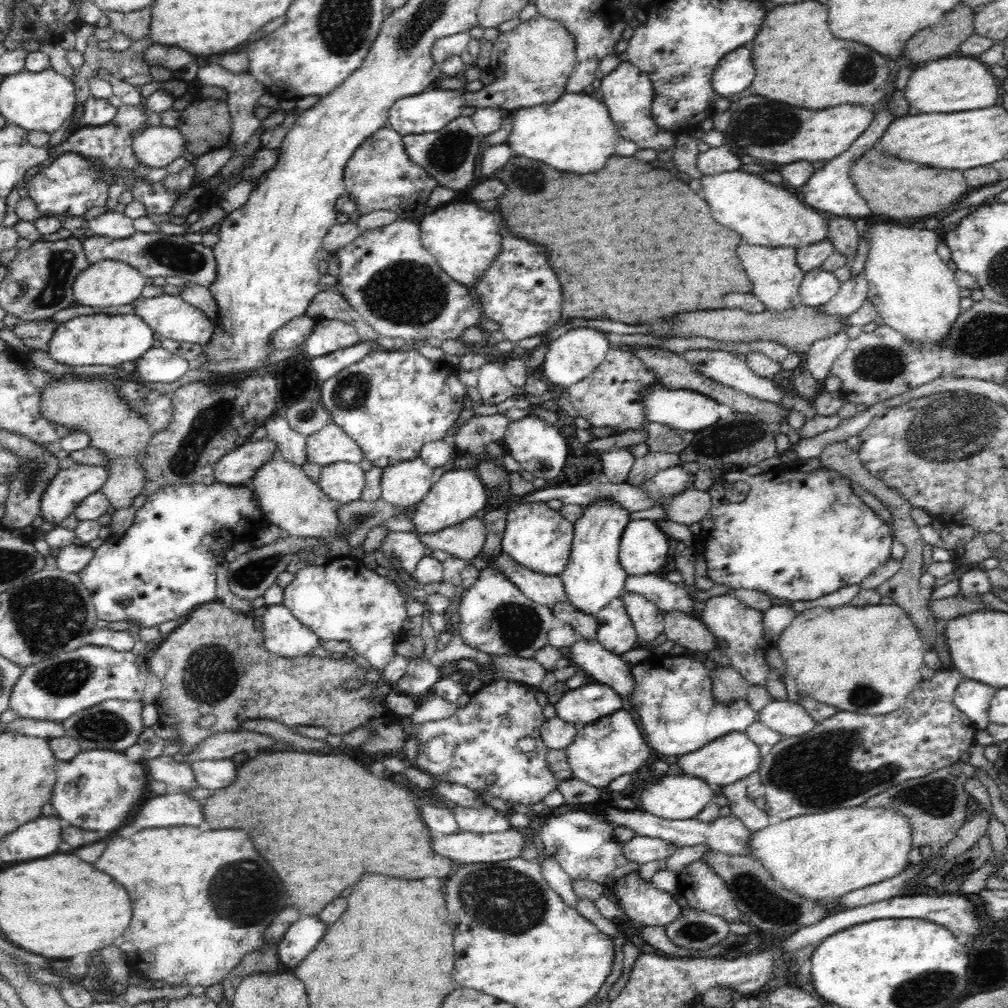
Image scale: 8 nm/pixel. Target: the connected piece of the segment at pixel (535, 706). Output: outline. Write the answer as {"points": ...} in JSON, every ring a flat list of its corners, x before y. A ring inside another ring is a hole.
{"points":[[500,679,484,684,476,692,471,694,468,704,460,706,456,712,436,722,424,722,415,724,411,717,402,717,403,726,406,727,408,738,418,739,418,748,415,767,421,771,428,771,430,775,438,776,438,781,458,783,478,791,488,790,492,797,498,797,512,804,534,804,542,801,552,790,557,788,557,778,546,764,549,748,540,737,540,728,547,718,542,713,542,708,536,699,538,688,525,685,516,681],[522,738,534,738,536,746,530,752,523,752,518,747,518,740]]}

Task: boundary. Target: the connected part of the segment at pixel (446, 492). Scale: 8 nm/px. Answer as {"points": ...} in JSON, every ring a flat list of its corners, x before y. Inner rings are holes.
{"points":[[472,466,458,468,458,470,454,468,443,473,438,482,432,485,428,494,417,505,417,509,411,518,416,531,418,533,440,532,444,528,474,517,478,511,482,510,488,504,488,491,486,491,486,488,487,486,480,480,480,476,478,476,476,469]]}

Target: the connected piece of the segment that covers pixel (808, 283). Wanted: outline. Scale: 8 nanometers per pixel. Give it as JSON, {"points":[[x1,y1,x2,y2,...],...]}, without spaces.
{"points":[[820,269,805,272,799,288,801,304,820,307,838,292,840,285,833,272]]}

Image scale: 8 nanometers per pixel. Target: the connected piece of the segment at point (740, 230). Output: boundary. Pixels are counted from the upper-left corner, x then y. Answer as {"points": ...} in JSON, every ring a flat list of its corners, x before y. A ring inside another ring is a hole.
{"points":[[722,171,717,174,702,175,701,190,704,190,705,198,712,208,712,216,718,224,733,230,741,236,741,240,756,246,791,246,799,248,828,239,828,217,826,214,816,211,806,204,798,196,797,192,787,187,775,186,766,182,760,175,749,174,746,172]]}

